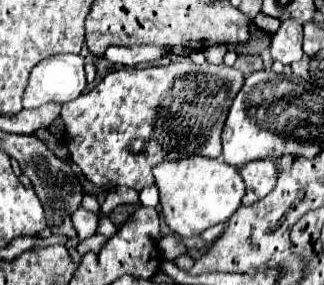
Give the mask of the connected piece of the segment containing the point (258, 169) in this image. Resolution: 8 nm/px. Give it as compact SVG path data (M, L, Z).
M255 160L251 164L245 164L239 172L245 182L245 196L243 196L245 206L265 198L277 182L277 168L273 160Z

